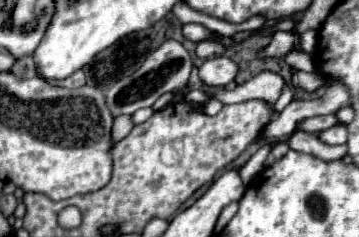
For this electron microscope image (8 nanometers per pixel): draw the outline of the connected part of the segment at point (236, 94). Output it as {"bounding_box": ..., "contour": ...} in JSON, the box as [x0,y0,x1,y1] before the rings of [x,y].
{"bounding_box":[200,70,286,104],"contour":[[[264,70],[264,72],[256,74],[254,78],[250,78],[248,82],[244,82],[232,90],[212,88],[208,84],[202,84],[200,90],[204,92],[206,98],[218,98],[222,104],[236,104],[236,102],[244,102],[244,100],[252,100],[252,98],[266,100],[266,102],[274,104],[282,94],[284,84],[286,82],[280,74]]]}

